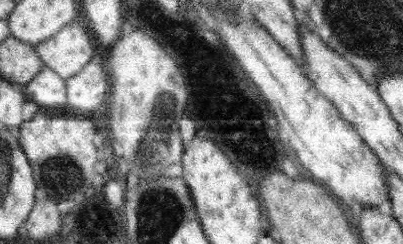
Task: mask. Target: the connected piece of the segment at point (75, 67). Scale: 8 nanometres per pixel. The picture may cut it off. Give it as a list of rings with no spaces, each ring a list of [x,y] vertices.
[[[76,19],[65,25],[54,38],[40,43],[37,51],[46,67],[67,81],[93,62],[96,53],[93,38],[93,33]]]

